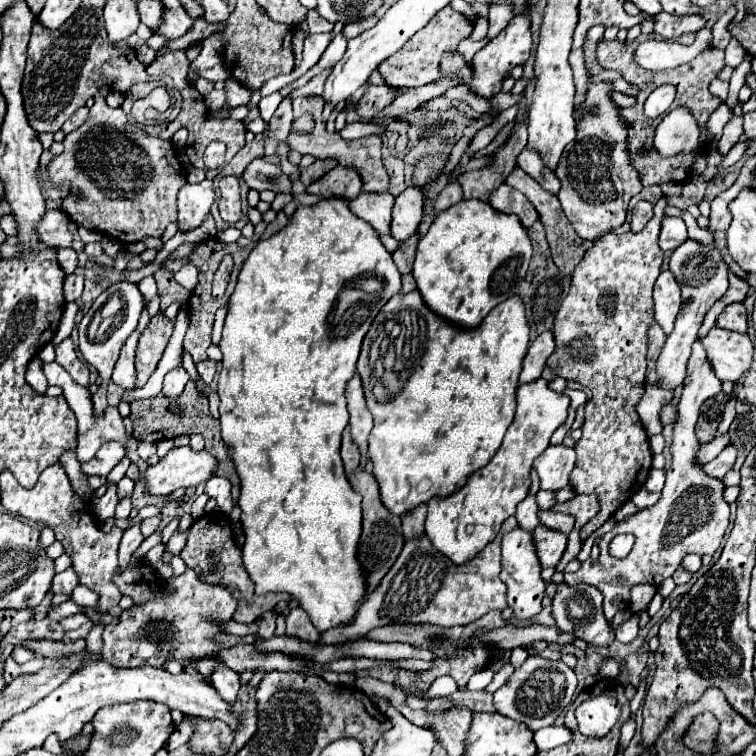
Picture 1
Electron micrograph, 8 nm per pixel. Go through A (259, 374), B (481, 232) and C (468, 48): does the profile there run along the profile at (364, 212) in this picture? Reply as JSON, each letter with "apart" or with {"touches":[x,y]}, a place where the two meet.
{"A":{"touches":[362,219]},"B":"apart","C":"apart"}

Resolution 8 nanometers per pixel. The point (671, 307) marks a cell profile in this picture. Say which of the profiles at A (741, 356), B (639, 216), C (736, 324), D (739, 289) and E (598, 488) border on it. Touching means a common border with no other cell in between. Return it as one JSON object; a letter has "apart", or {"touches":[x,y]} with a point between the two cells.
{"A":"apart","B":"apart","C":"apart","D":"apart","E":{"touches":[652,297]}}

